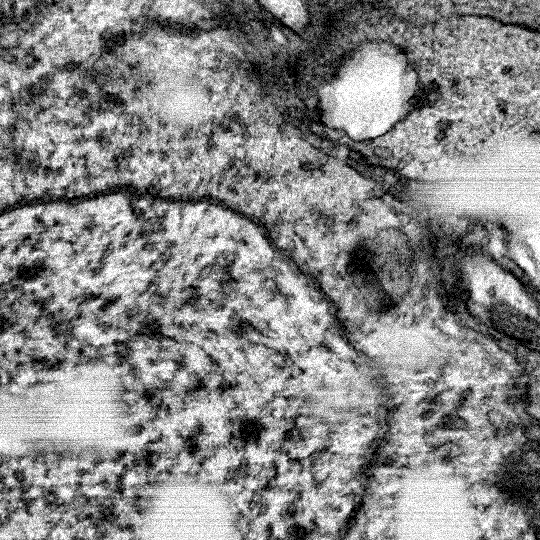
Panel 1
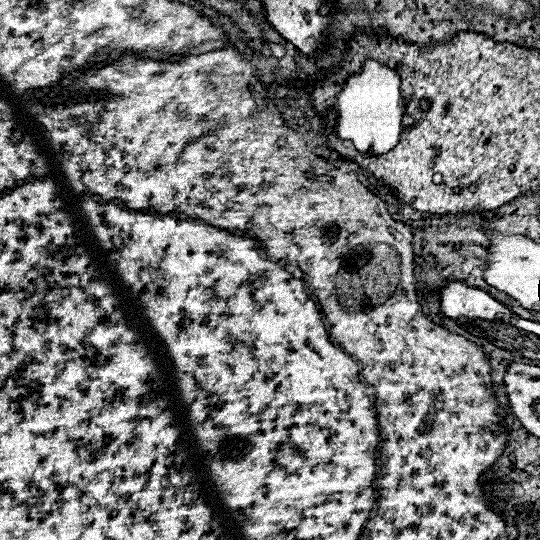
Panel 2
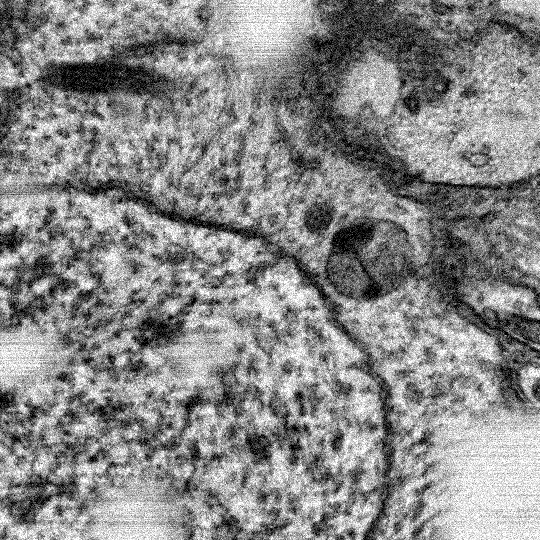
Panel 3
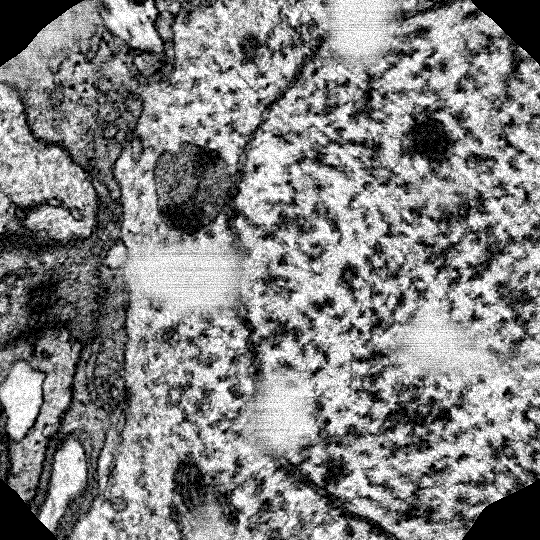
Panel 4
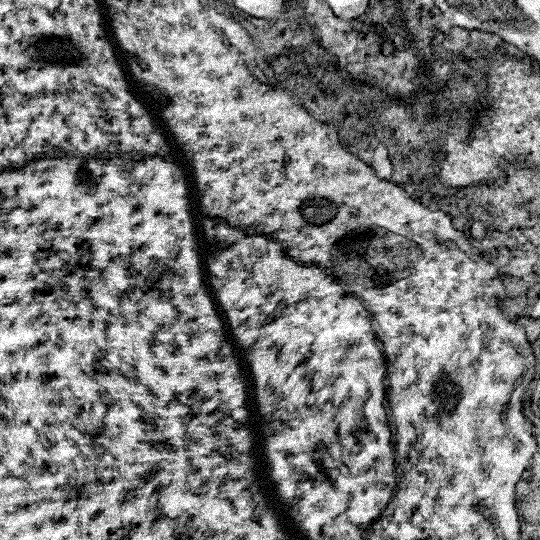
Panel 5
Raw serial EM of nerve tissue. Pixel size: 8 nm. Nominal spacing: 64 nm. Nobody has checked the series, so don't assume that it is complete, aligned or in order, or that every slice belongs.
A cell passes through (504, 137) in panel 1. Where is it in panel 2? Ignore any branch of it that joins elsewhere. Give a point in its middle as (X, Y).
(507, 126)

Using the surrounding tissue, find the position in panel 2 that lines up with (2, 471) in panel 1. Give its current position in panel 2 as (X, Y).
(37, 474)

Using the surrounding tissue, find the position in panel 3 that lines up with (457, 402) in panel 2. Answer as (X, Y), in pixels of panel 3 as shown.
(464, 387)

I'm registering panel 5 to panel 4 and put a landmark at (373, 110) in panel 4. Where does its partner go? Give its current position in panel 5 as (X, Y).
(307, 460)

